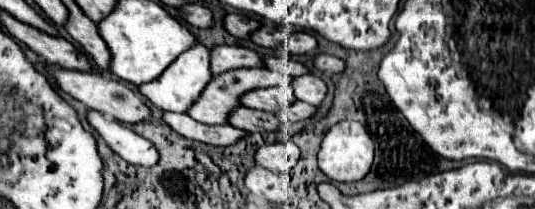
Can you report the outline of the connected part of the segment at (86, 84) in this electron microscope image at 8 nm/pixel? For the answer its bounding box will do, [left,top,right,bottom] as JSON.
[47,65,149,123]

